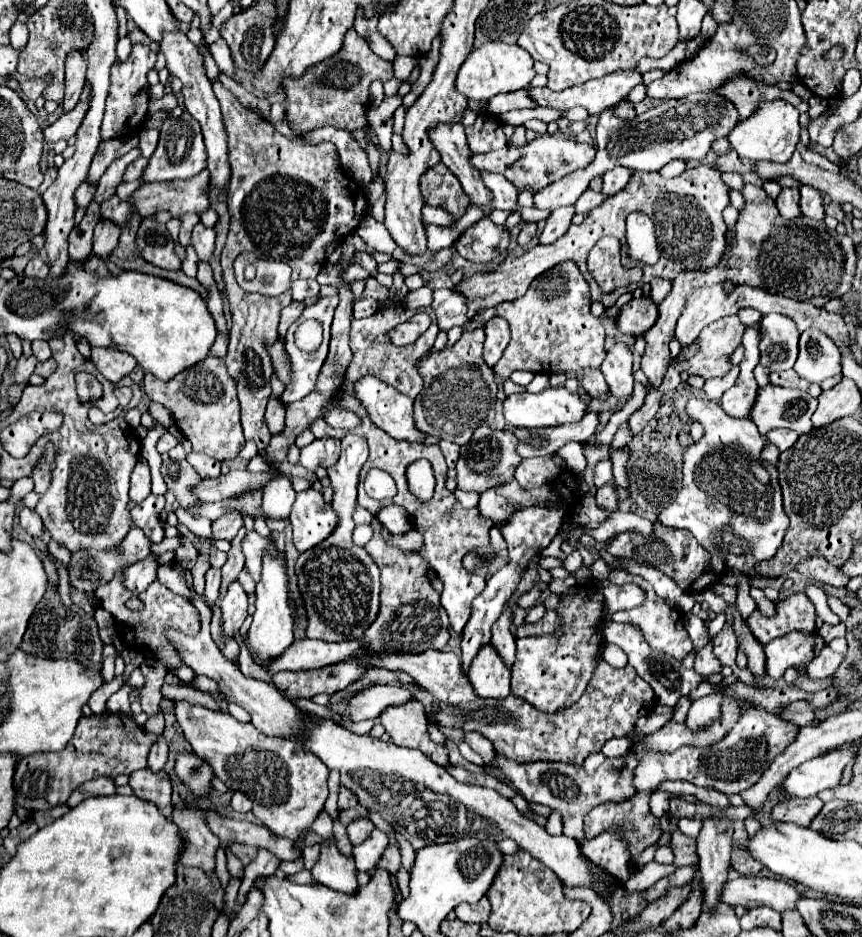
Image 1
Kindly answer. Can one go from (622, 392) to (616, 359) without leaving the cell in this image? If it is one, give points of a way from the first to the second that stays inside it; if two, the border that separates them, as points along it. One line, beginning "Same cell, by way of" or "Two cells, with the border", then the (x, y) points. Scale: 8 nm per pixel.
Same cell, by way of (620, 376)

